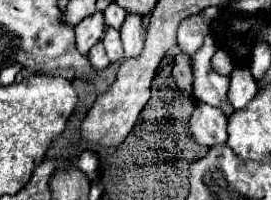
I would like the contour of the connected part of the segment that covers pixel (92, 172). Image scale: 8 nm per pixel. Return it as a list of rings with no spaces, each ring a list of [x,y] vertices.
[[[84,152],[82,156],[78,156],[76,166],[80,168],[80,172],[84,172],[88,176],[90,182],[94,182],[98,178],[98,158],[94,152]]]

